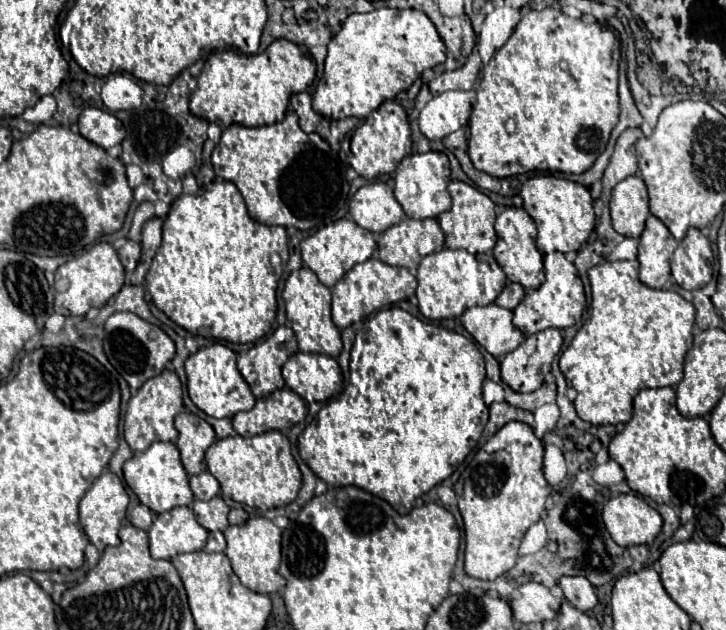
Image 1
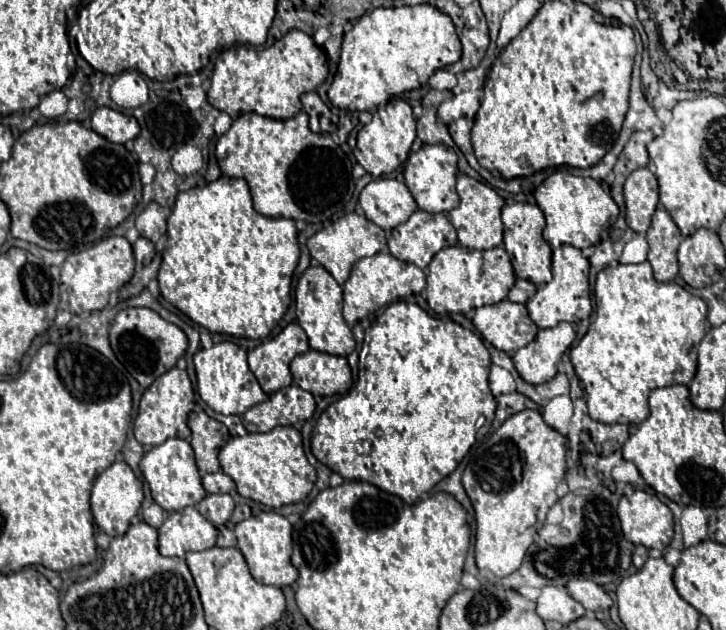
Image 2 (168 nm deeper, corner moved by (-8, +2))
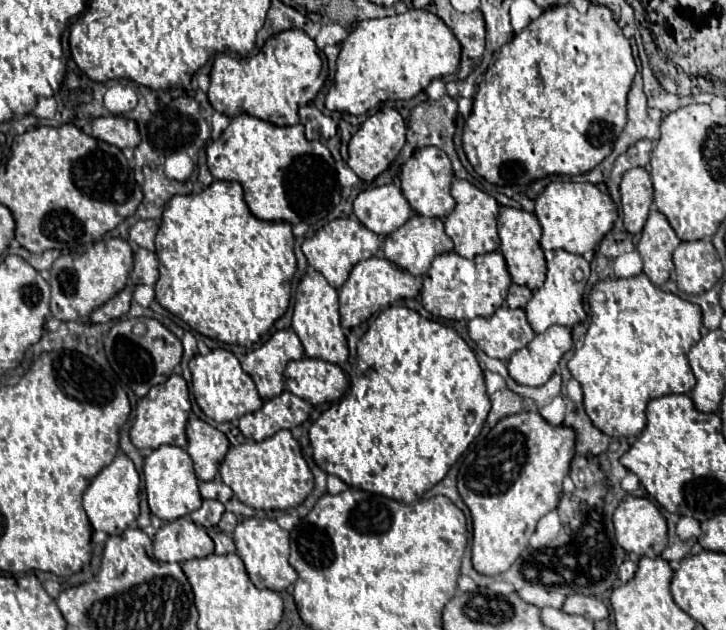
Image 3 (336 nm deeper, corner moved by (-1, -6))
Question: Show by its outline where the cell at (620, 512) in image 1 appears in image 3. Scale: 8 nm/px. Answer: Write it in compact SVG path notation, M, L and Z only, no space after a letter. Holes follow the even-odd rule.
M627 496L613 514L617 542L633 554L655 558L667 546L667 520L659 508L637 496Z

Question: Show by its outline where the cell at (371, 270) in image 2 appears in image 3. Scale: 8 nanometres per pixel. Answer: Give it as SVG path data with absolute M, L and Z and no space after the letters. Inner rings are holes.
M367 258L353 266L349 280L341 286L339 292L339 312L341 312L341 326L353 328L361 322L369 320L373 314L383 310L385 306L391 306L397 300L403 298L415 298L423 286L423 280L409 274L407 270L395 266L387 258Z

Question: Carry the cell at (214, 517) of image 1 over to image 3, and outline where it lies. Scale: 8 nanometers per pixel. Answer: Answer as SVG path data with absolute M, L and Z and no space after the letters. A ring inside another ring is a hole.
M203 500L203 506L199 510L195 510L195 512L191 512L189 518L195 524L203 526L203 528L213 528L221 520L223 512L225 512L225 508L223 508L221 502L217 502L217 500Z

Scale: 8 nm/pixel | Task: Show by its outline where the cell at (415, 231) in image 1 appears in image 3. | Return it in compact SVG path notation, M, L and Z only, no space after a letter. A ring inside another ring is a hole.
M413 214L399 230L389 234L383 244L385 258L397 264L399 268L409 270L413 276L423 276L429 270L435 256L451 250L453 250L453 240L445 234L441 218L427 218L421 214Z

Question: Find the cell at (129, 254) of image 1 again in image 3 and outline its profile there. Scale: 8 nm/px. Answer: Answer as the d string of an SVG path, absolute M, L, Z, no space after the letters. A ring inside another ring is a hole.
M139 248L135 252L135 268L131 272L133 284L155 284L159 280L159 260L155 252Z

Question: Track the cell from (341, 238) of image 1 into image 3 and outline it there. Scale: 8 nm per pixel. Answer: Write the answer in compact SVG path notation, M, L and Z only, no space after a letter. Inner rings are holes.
M335 218L327 226L323 226L315 236L311 236L303 242L303 254L307 256L307 262L315 270L319 270L333 288L341 288L345 284L345 280L349 278L351 268L357 262L375 256L377 250L379 250L379 236L375 232L371 232L369 228L365 228L357 218L355 220L353 218Z

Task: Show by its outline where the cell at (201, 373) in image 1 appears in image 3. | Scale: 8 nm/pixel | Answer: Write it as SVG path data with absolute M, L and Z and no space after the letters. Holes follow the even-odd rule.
M217 348L211 350L207 356L197 354L189 362L191 374L193 374L193 394L199 404L199 408L205 412L205 416L213 418L215 422L231 422L237 420L253 410L259 410L263 406L263 400L247 372L243 372L239 360L233 352Z

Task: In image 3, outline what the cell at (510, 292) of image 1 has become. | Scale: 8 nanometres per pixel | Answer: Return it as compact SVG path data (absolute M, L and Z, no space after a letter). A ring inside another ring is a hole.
M511 284L509 288L509 296L507 296L507 306L509 308L525 308L525 304L531 298L531 290L527 286L517 286Z

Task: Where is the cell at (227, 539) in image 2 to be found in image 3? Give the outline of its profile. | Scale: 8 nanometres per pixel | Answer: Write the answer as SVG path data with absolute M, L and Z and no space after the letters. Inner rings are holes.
M217 528L207 530L207 532L211 534L211 538L213 538L213 542L215 542L215 552L217 552L217 554L235 552L235 542L233 542L233 538L231 538L231 536L223 534L223 532L221 532L221 530L217 530Z

